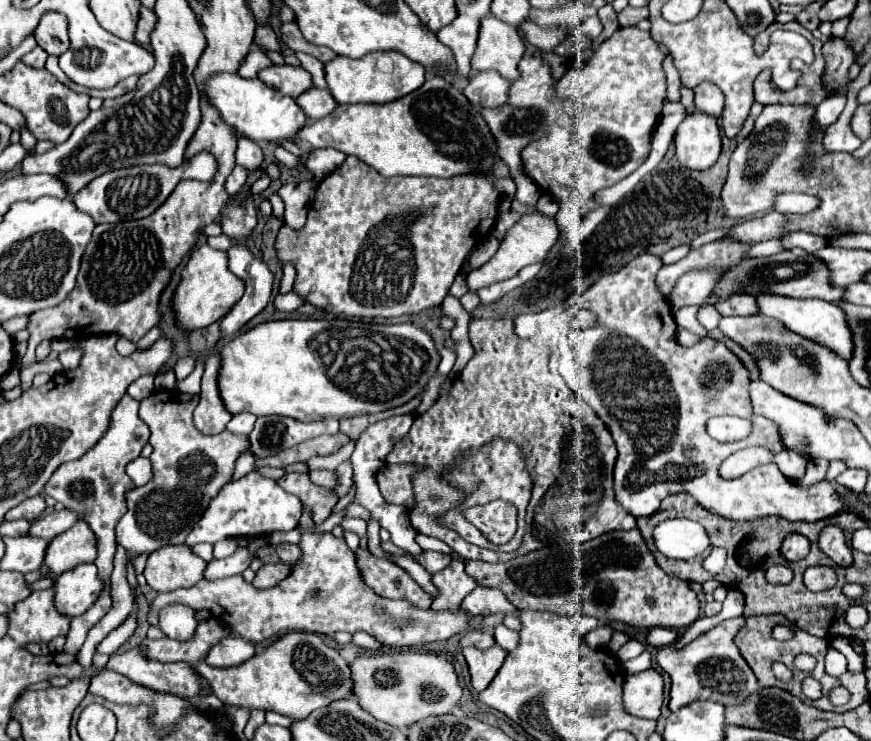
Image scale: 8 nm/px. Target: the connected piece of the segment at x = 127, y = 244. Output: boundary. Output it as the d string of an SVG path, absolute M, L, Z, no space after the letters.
M201 99L203 121L197 135L187 145L185 157L197 151L211 151L219 163L217 179L213 183L181 181L173 195L153 215L145 219L129 219L119 223L103 223L93 231L93 239L87 245L75 289L67 299L55 307L29 315L27 351L21 357L23 365L35 361L35 347L43 339L85 339L97 333L119 333L125 339L137 343L151 327L161 321L159 299L163 289L171 281L173 267L195 247L203 227L215 223L215 219L229 203L225 181L235 167L237 137L231 127L221 123L217 111L209 107L207 99Z

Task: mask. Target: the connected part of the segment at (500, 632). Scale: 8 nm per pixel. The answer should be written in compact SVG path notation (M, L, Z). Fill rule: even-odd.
M497 625L495 627L495 641L505 651L513 651L519 645L519 633L513 631L513 629L507 629L505 625Z

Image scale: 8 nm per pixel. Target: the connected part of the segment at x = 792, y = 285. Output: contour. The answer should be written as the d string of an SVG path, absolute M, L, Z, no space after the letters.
M783 251L771 257L757 257L757 259L741 259L737 265L733 265L721 283L717 283L715 295L707 303L715 303L715 297L731 295L731 293L751 293L757 295L757 291L773 291L779 295L789 297L819 297L825 301L839 301L845 295L845 287L837 287L831 283L829 267L825 261L821 261L817 255L795 255L791 251Z

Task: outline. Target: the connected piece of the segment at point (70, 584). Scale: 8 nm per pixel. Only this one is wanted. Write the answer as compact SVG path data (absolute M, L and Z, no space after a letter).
M81 563L65 571L55 583L55 605L65 615L81 615L101 595L105 583L93 563Z

